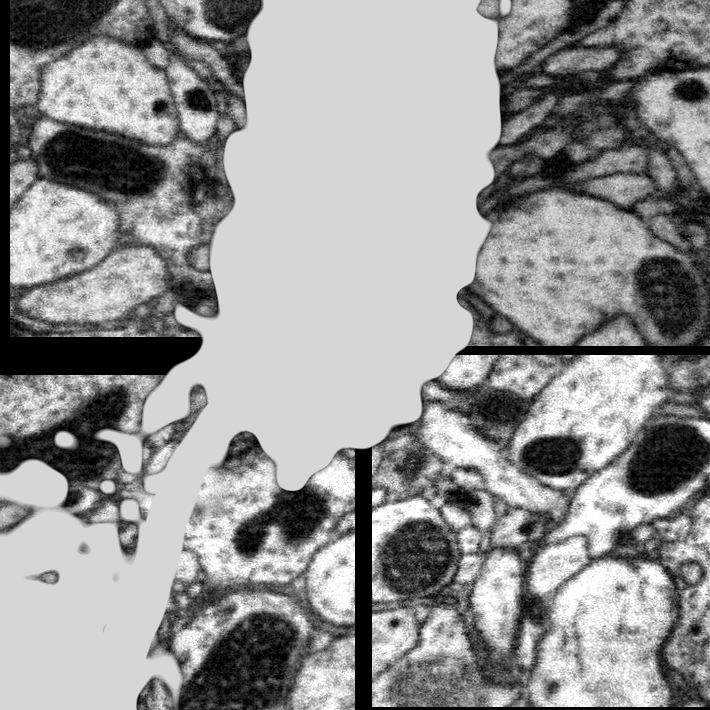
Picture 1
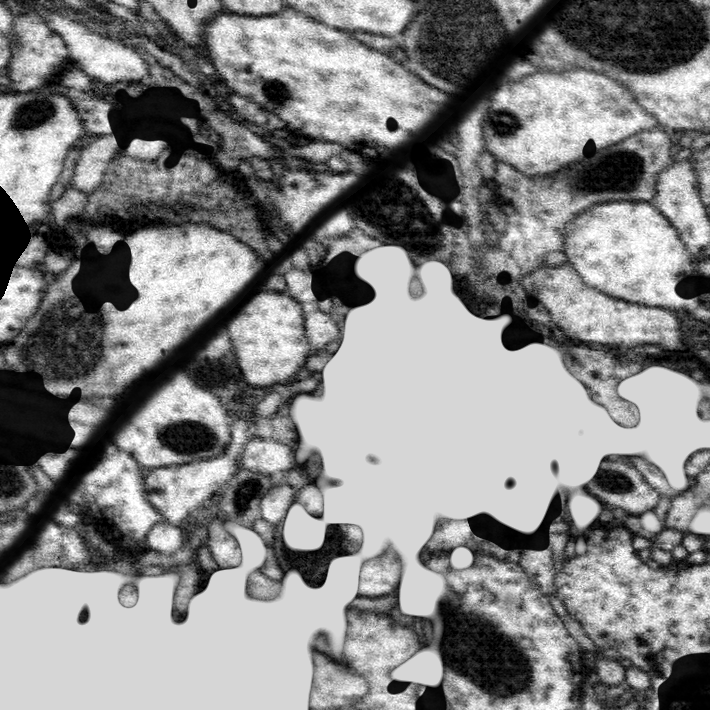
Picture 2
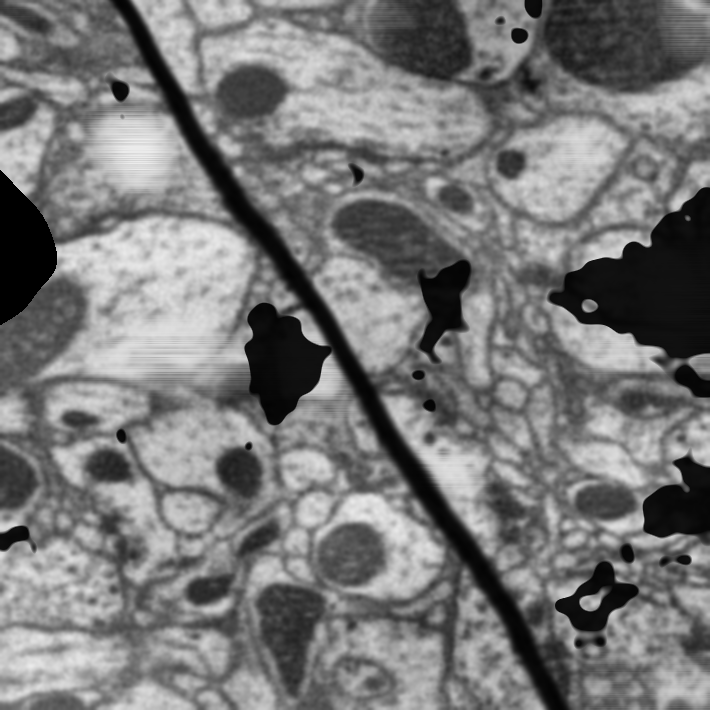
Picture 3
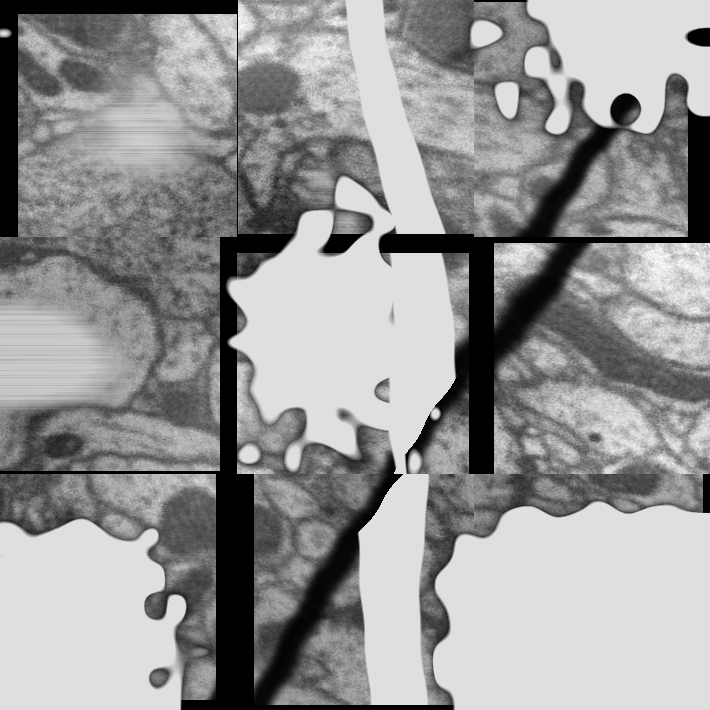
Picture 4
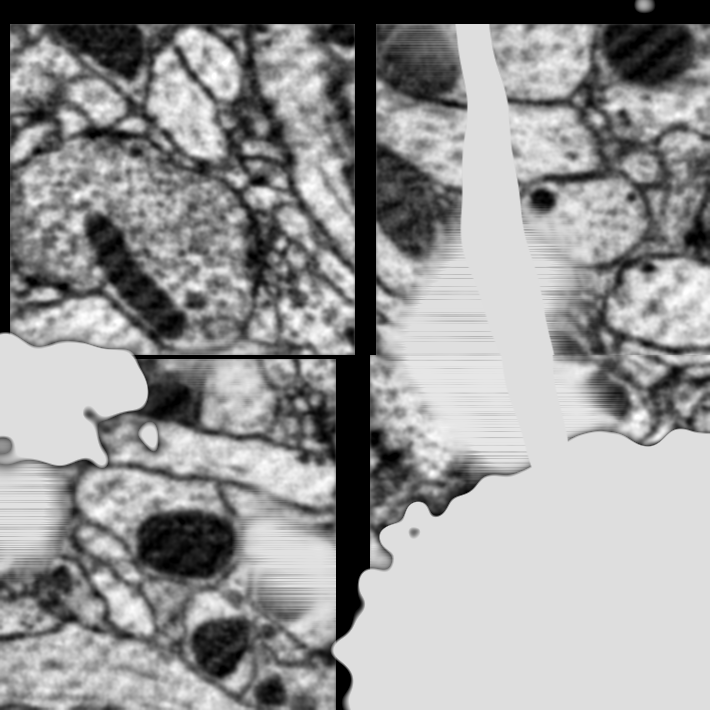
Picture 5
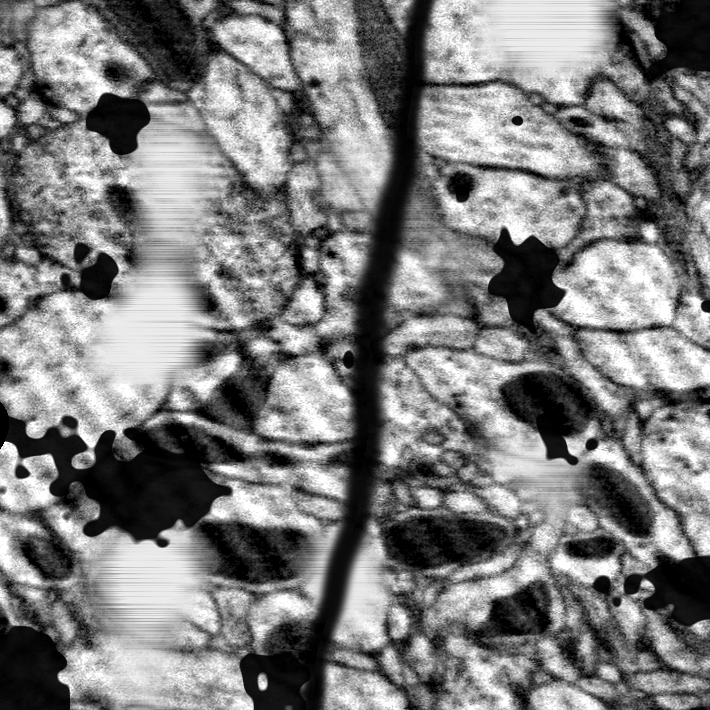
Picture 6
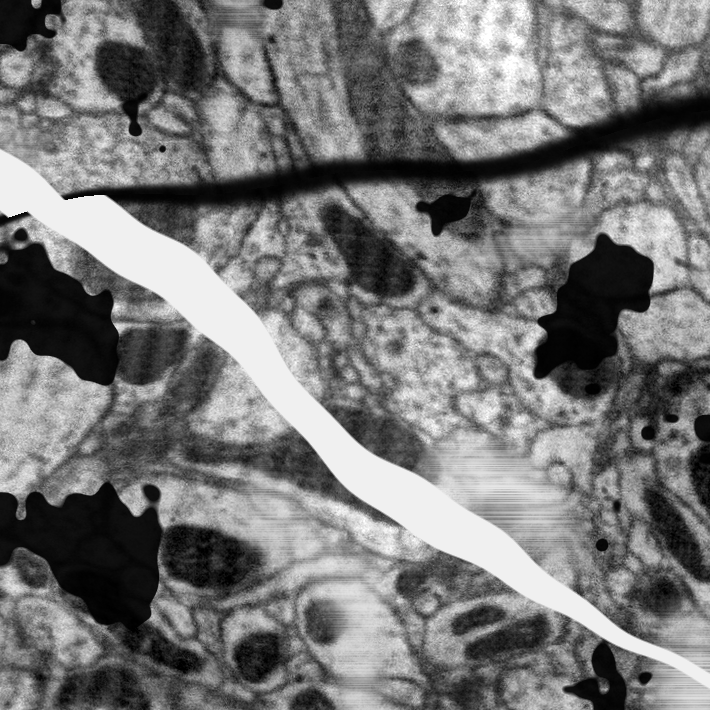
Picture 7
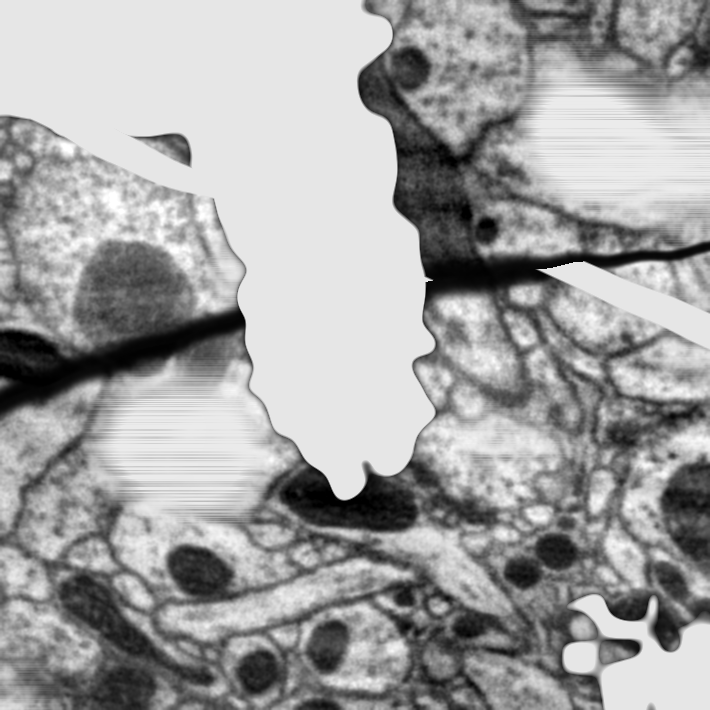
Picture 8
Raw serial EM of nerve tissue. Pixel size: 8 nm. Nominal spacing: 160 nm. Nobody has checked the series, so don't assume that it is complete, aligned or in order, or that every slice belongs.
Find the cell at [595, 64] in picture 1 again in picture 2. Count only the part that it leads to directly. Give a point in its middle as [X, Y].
[109, 61]

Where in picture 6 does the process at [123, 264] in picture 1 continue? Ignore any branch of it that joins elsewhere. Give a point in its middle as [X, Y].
[660, 359]

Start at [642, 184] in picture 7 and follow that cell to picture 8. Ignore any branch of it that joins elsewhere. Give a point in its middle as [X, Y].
[606, 246]

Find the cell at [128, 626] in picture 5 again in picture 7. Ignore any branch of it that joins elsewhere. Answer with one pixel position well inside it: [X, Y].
[181, 618]

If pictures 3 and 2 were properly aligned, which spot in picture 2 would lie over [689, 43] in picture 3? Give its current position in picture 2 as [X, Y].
[687, 30]

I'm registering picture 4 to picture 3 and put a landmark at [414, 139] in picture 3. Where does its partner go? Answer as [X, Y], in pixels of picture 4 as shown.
[463, 139]

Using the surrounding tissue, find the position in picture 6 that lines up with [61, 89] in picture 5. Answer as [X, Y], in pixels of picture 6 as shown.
[85, 64]

